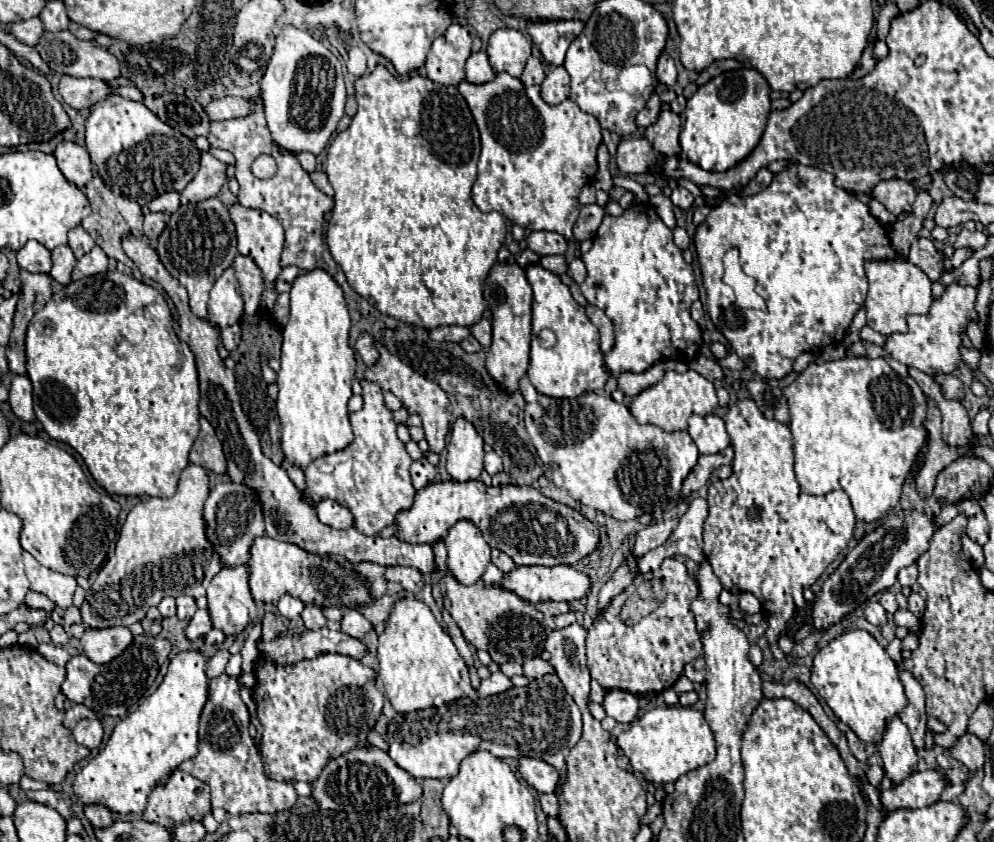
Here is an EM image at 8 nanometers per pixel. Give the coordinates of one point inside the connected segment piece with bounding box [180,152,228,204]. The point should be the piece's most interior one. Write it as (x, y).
(212, 174)

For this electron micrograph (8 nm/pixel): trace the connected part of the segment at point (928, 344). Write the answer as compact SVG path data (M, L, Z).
M952 282L946 286L946 292L934 300L930 306L930 312L924 316L908 316L908 334L892 334L888 336L888 342L884 344L884 350L892 354L898 362L906 366L914 366L926 374L950 374L958 368L962 362L962 336L966 334L968 320L978 322L978 312L974 310L978 296L978 288L974 286L962 286Z

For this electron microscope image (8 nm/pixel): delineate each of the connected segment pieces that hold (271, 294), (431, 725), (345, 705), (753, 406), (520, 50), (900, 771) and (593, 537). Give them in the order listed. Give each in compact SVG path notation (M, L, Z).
M234 204L230 208L230 216L236 224L236 234L238 234L238 252L244 256L252 256L252 260L256 260L256 266L262 270L264 274L264 294L262 294L262 304L264 308L272 310L276 300L278 300L278 290L276 290L276 280L282 272L282 264L280 264L280 252L284 246L284 228L280 228L280 222L276 218L272 218L270 214L262 212L262 210L250 210L244 208L240 204Z
M556 674L546 676L546 686L542 688L542 682L530 682L526 688L510 688L508 692L494 694L488 698L460 698L450 702L444 708L426 708L426 710L416 710L408 714L396 714L390 724L388 724L388 754L392 760L404 768L408 774L416 778L452 778L460 770L460 762L464 756L470 752L482 748L482 736L486 736L486 750L490 750L498 758L540 758L548 764L552 764L558 772L560 778L564 776L566 770L566 756L570 748L578 742L582 734L582 718L580 710L574 704L574 700L564 692L564 686Z
M322 654L314 660L302 660L284 668L274 666L266 658L260 658L254 670L258 684L254 686L254 698L258 704L258 720L262 726L262 762L270 778L304 780L314 782L326 762L334 756L348 752L352 746L366 740L366 732L374 726L382 712L384 694L376 688L376 672L370 666L362 666L358 660L340 654Z
M752 398L736 400L724 422L734 446L732 476L708 488L704 556L726 590L734 584L760 600L768 612L766 640L774 658L782 660L786 654L780 650L778 638L794 612L806 604L802 592L852 540L856 516L844 490L828 492L828 496L810 496L800 490L792 470L790 428L768 420Z
M500 28L492 32L488 40L488 56L494 72L508 72L510 76L520 78L524 64L530 56L532 42L518 30Z
M894 716L886 722L884 738L878 744L878 752L884 762L884 772L892 778L892 782L902 782L916 770L916 748L910 740L910 732L906 724Z
M466 480L466 482L436 482L420 490L414 498L414 504L410 510L404 510L396 516L396 526L398 526L398 538L404 542L426 542L434 544L436 540L444 540L448 536L448 530L458 522L458 520L472 520L480 532L484 534L486 542L492 548L502 550L508 554L518 566L558 566L558 564L576 564L582 558L590 556L598 544L600 544L600 532L596 524L592 524L586 516L580 516L574 508L568 508L566 504L560 504L556 500L546 498L542 492L538 492L532 486L486 486L480 480Z

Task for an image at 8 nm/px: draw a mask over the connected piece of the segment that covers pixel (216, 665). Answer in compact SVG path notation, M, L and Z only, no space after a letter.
M218 650L218 654L208 662L208 668L206 668L206 676L208 678L216 678L224 672L226 664L230 660L230 652L228 650Z

